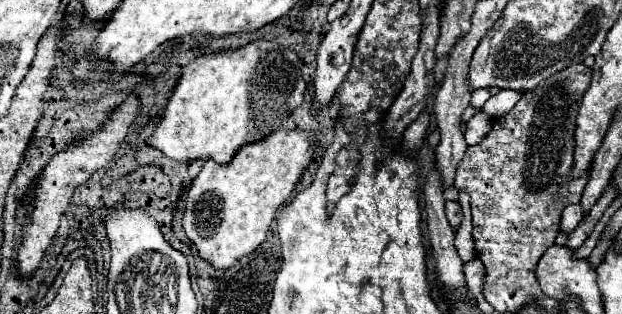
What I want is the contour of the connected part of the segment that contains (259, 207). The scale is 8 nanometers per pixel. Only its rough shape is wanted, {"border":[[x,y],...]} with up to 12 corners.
{"border":[[276,129],[208,159],[182,225],[232,267],[266,241],[312,161],[312,131]]}

